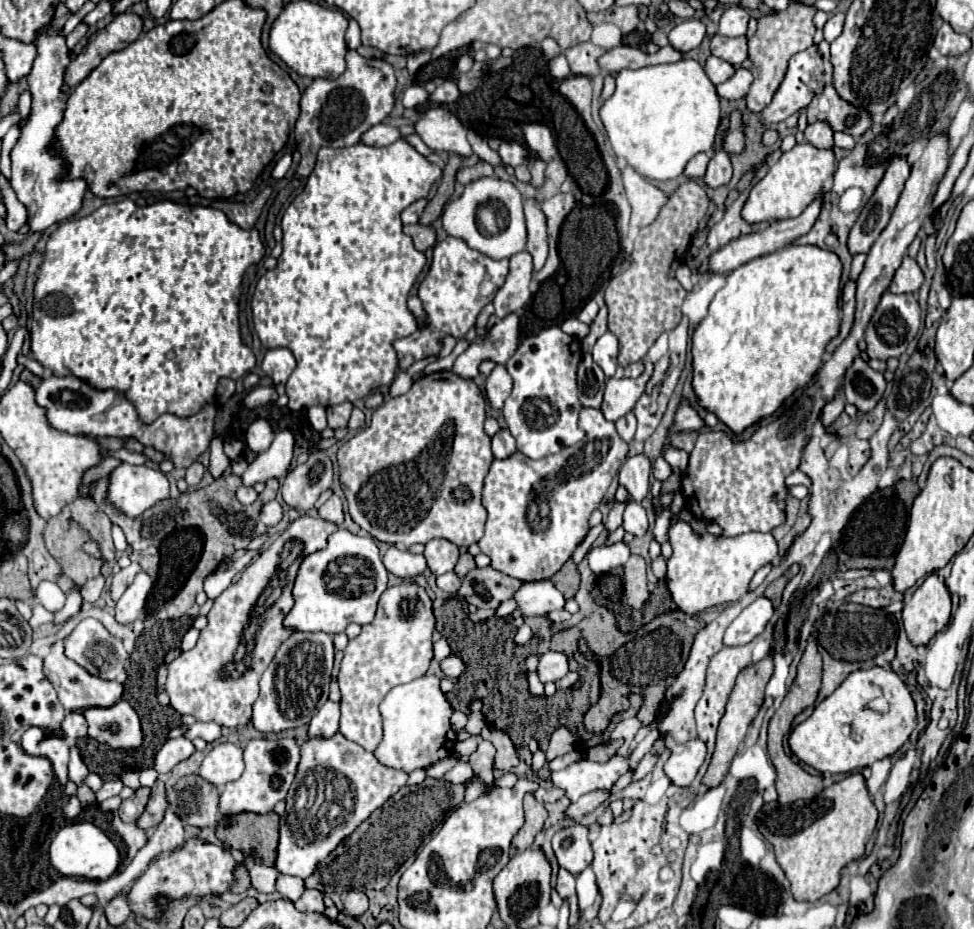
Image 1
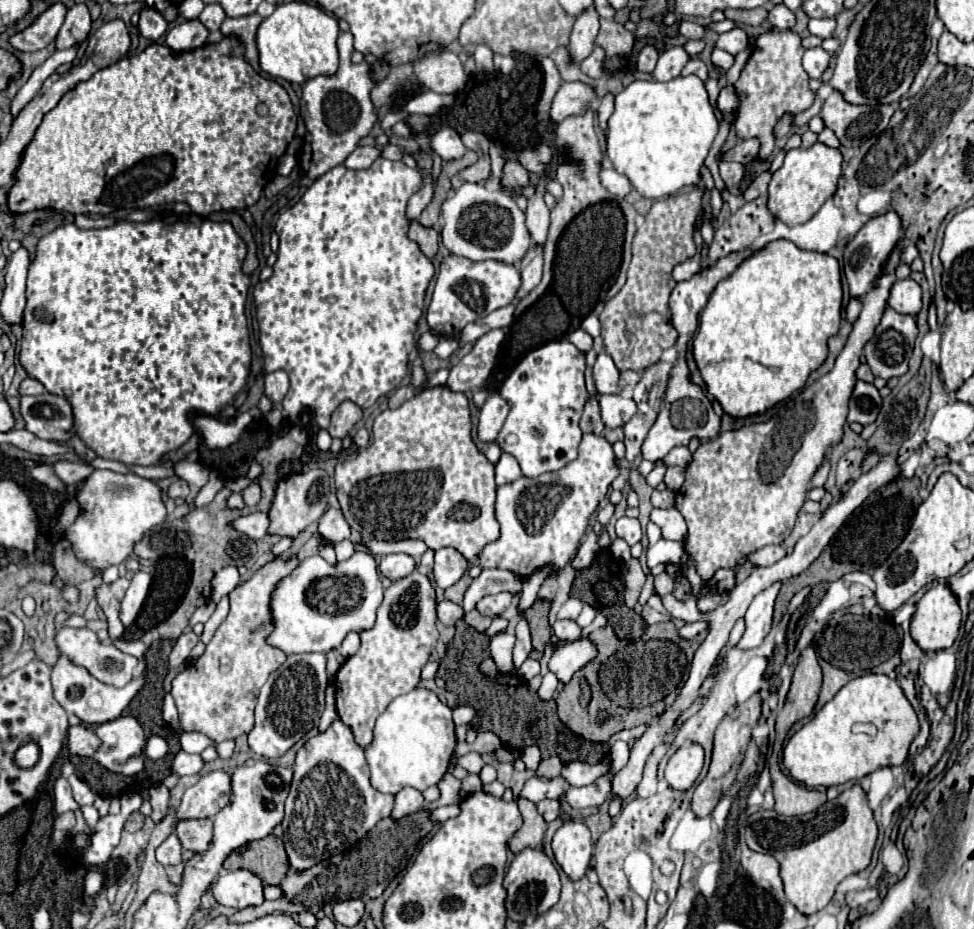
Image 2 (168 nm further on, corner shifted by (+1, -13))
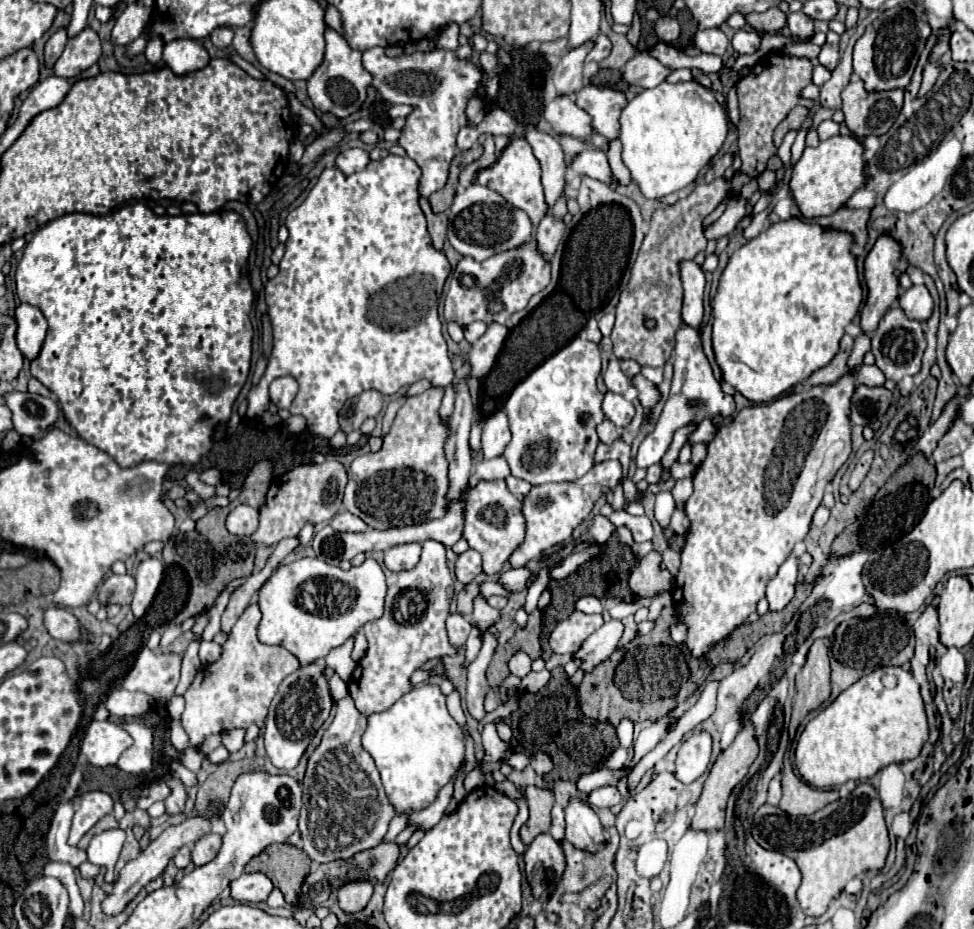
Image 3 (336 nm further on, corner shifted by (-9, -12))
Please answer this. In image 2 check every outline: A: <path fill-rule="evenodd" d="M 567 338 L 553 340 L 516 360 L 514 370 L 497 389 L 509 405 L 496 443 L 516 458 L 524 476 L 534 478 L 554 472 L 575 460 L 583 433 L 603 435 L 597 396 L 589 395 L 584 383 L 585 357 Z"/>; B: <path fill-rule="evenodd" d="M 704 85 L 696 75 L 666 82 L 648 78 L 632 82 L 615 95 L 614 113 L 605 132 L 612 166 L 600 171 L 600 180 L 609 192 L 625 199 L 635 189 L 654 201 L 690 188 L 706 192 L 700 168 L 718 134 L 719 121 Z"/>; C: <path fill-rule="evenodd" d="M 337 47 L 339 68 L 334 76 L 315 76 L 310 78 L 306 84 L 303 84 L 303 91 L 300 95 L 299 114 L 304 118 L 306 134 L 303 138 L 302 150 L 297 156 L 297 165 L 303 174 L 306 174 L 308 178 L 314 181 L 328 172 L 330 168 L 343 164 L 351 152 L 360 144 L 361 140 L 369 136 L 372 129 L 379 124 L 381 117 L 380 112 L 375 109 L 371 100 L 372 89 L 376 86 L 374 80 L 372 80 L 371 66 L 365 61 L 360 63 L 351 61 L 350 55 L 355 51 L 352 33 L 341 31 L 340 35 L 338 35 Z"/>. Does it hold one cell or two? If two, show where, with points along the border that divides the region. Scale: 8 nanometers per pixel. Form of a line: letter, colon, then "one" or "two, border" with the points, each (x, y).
A: two, border (589, 395), (583, 403), (581, 416), (578, 420), (579, 428), (583, 432)
B: two, border (612, 166), (627, 178), (633, 188)
C: one

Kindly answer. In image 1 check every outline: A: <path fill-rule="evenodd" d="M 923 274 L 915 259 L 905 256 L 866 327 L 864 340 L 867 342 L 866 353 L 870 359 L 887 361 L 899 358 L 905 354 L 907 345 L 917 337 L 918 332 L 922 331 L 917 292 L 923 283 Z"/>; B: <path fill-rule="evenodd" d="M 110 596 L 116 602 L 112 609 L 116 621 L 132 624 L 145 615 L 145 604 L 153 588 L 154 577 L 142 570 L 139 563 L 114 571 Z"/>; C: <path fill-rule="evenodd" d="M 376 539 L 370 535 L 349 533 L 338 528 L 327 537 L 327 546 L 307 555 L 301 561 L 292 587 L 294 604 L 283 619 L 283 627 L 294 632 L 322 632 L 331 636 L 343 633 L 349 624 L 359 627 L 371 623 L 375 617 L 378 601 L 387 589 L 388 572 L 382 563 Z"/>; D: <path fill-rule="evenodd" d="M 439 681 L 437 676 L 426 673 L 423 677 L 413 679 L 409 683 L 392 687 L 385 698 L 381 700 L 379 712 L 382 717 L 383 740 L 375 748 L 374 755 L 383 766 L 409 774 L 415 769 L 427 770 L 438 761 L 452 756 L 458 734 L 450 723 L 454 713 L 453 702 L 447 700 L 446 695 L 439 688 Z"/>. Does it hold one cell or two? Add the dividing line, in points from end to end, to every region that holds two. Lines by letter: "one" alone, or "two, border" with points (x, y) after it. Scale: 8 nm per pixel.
A: two, border (888, 290), (896, 293), (912, 292), (916, 294)
B: two, border (142, 570), (132, 579), (122, 595), (115, 601)
C: one
D: one

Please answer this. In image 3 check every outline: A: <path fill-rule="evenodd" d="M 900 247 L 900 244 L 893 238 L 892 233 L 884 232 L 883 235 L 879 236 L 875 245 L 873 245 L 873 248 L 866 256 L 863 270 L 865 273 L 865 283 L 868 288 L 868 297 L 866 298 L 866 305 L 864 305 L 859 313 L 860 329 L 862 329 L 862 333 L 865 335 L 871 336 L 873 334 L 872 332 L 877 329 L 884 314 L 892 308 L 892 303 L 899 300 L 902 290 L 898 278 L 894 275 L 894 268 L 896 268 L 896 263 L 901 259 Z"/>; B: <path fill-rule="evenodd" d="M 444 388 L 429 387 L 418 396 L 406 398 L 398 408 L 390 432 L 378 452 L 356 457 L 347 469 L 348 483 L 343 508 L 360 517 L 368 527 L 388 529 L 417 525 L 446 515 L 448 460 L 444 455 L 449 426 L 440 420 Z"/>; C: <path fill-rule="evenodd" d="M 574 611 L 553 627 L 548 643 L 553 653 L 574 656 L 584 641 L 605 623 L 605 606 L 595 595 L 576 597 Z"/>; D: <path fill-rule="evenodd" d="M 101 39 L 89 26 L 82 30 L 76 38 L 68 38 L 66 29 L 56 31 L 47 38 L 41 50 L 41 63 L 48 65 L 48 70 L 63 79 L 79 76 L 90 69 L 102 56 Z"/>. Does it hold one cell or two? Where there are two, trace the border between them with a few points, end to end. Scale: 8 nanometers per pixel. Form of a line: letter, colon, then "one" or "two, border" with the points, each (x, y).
A: one
B: one
C: two, border (575, 610), (589, 613), (603, 614)
D: two, border (68, 38), (60, 54), (51, 70)

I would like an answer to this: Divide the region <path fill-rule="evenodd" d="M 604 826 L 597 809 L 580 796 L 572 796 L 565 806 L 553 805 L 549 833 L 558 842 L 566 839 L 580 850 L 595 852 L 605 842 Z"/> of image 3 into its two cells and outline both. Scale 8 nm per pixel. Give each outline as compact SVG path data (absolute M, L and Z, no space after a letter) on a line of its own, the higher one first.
M572 796L568 803L563 806L565 815L565 839L576 848L595 852L605 842L604 824L601 823L597 809L593 808L587 801L583 801L580 796Z
M554 804L551 812L551 826L549 833L551 833L554 840L561 842L565 839L565 815L563 806Z

